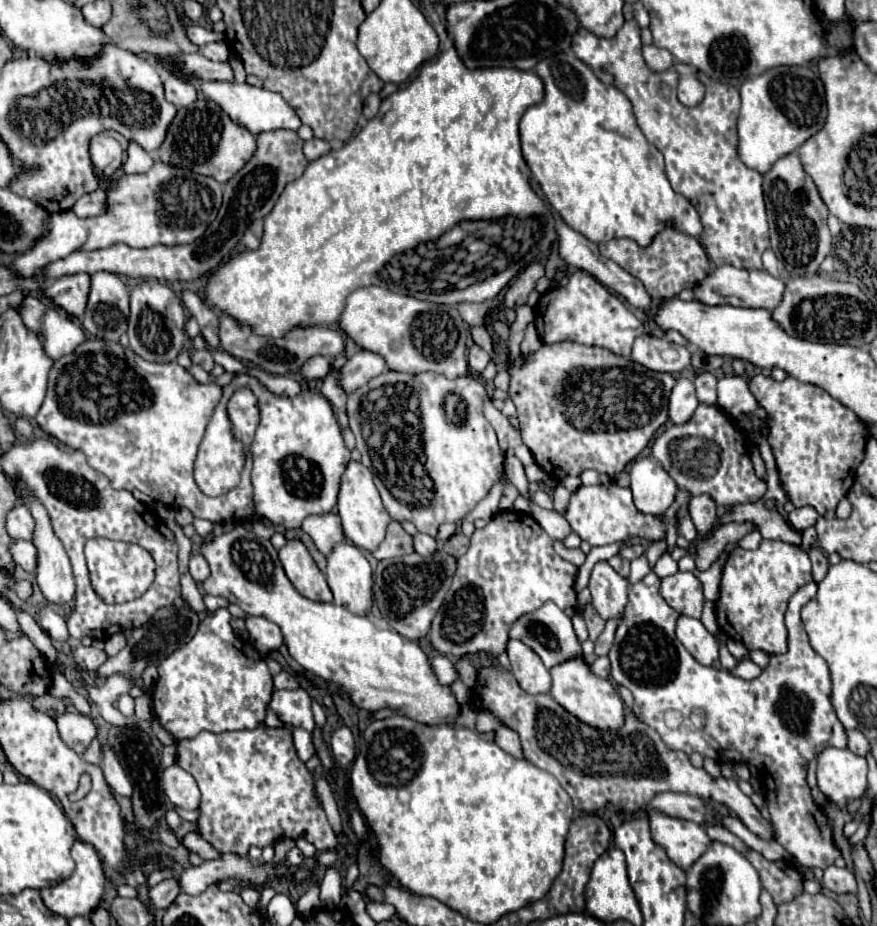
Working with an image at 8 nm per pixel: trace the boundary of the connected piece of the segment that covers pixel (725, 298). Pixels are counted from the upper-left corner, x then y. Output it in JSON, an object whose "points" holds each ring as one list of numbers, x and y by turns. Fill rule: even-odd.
{"points":[[722,265,716,267,704,281,694,287,694,295,704,305,734,305,774,311,782,303,784,281,770,275,766,269,738,269,732,265]]}

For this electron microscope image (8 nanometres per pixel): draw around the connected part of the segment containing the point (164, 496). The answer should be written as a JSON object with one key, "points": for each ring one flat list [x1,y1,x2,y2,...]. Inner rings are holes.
{"points":[[94,337,86,339,74,353,54,361,48,377,48,393,36,415,36,421,46,433,56,437,58,441,70,445,72,449,84,451,88,463,96,471,106,475,112,487,126,491,140,489,154,501,160,501,172,509,180,509,184,505,194,513,194,517,208,519,212,523,236,523,254,517,250,457,246,457,242,481,228,493,228,501,226,495,206,497,196,487,192,475,198,445,202,441,208,419,212,417,212,411,220,401,220,391,222,389,214,383,196,383,194,377,178,363,148,363,132,349,124,349,120,343,108,343],[136,391,140,391,140,411,136,411]]}

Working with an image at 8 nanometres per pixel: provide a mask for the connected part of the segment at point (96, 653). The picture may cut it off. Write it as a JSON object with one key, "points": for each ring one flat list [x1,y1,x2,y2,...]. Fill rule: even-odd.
{"points":[[78,647,74,649,74,655,72,655,74,663,82,669,82,671,88,671,88,673,94,673,106,659,108,655,102,651,102,649,96,649,96,647]]}

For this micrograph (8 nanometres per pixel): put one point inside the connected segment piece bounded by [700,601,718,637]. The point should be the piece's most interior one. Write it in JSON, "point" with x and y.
{"point":[708,618]}

